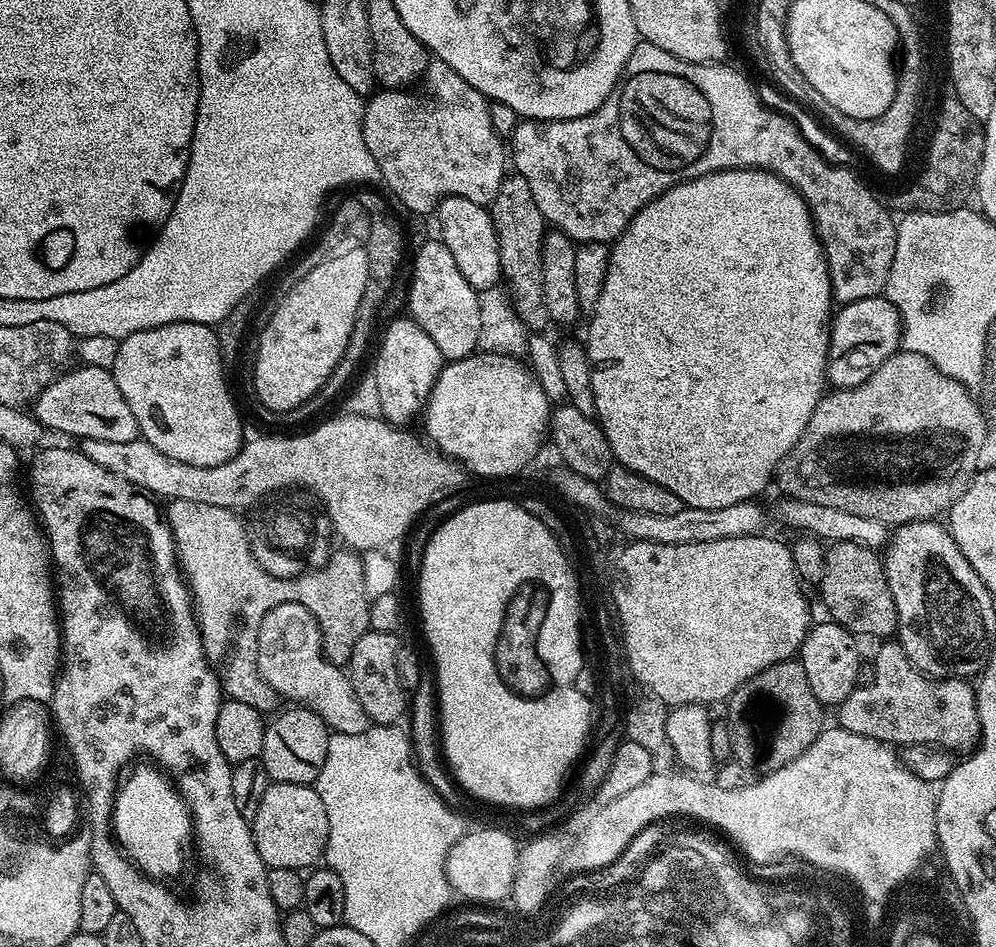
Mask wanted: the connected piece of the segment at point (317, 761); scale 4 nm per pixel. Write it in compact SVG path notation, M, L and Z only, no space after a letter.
M303 706L289 708L292 708L289 712L282 713L283 711L281 711L267 721L260 760L269 781L278 784L312 786L315 785L318 774L326 762L330 729L318 713Z

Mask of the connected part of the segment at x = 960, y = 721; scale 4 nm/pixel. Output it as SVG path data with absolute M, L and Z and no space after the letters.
M884 642L880 649L876 652L874 663L876 669L874 670L874 682L865 688L855 688L842 703L838 705L838 712L840 712L840 720L838 720L839 727L845 728L850 734L862 734L871 740L878 740L882 744L889 746L907 746L907 745L921 745L921 746L939 746L942 749L947 749L952 754L964 754L969 750L975 749L980 739L980 723L978 722L978 710L976 709L976 690L975 687L967 679L964 678L933 678L925 676L923 672L919 672L906 658L904 648L899 642Z

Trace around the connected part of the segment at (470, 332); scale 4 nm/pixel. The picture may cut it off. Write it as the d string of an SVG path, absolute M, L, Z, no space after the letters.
M428 240L416 252L416 261L412 264L412 285L408 288L408 308L411 319L416 321L426 334L430 334L434 346L438 346L445 361L464 360L479 349L479 331L481 315L479 313L478 292L466 282L450 250L440 240Z

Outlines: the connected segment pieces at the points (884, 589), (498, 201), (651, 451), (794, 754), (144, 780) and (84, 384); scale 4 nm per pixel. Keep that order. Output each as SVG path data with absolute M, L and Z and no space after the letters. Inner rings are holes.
M838 540L827 545L824 554L824 573L818 585L820 596L828 607L828 612L833 621L838 623L857 637L884 636L880 638L892 638L897 635L896 607L894 598L890 594L890 588L886 582L884 566L877 549L867 548L858 542Z
M519 174L505 175L502 186L498 186L498 194L494 197L494 199L492 199L492 203L490 205L490 213L493 220L494 230L497 232L498 250L500 251L500 270L503 279L506 282L508 279L508 286L506 285L506 288L510 293L510 304L514 309L515 318L520 322L520 324L524 326L525 329L527 329L529 333L543 333L545 331L545 329L543 328L546 326L549 327L550 324L548 315L546 314L546 306L542 302L542 242L544 241L544 234L546 231L546 221L544 215L542 214L542 210L538 210L538 202L534 202L534 193L531 192L530 186L526 183L526 178L522 178Z
M723 168L720 172L708 172L705 176L699 176L693 180L683 180L681 184L673 184L661 196L650 201L645 208L638 210L638 214L626 226L624 233L611 245L608 254L606 280L602 282L602 294L590 313L592 321L588 324L586 347L588 350L588 364L592 368L594 406L596 407L595 419L610 442L615 463L634 470L662 486L666 486L666 490L674 490L674 494L678 494L678 498L682 498L682 502L690 508L714 510L715 508L734 506L743 500L756 498L756 495L767 484L771 485L773 483L777 468L783 462L785 454L794 446L794 442L798 442L802 430L806 430L806 422L810 422L810 414L814 414L816 404L825 391L826 369L828 367L828 333L833 315L832 280L828 277L828 263L824 257L824 247L820 244L819 236L816 235L816 226L812 222L812 214L808 210L808 204L791 184L787 184L780 176L775 176L773 172L762 168Z
M796 658L783 660L754 674L754 678L732 693L730 704L740 708L741 716L737 724L731 725L732 755L740 758L753 752L756 755L754 768L760 774L776 772L782 766L794 762L794 758L798 758L819 738L826 724L825 705L814 698L814 690L810 690L810 682L806 682L806 670L802 670ZM756 728L760 728L760 744L751 748L756 740Z
M133 767L123 777L116 793L116 805L112 807L110 832L120 845L120 851L144 875L172 882L168 880L183 874L188 847L191 849L194 844L192 814L175 783L159 767L151 767Z
M77 366L73 372L65 371L42 390L42 394L34 401L34 415L45 429L65 432L68 436L76 436L80 440L101 440L102 442L134 442L140 436L140 427L130 411L126 398L122 398L122 390L118 390L118 382L114 382L111 371L107 368L91 368Z

